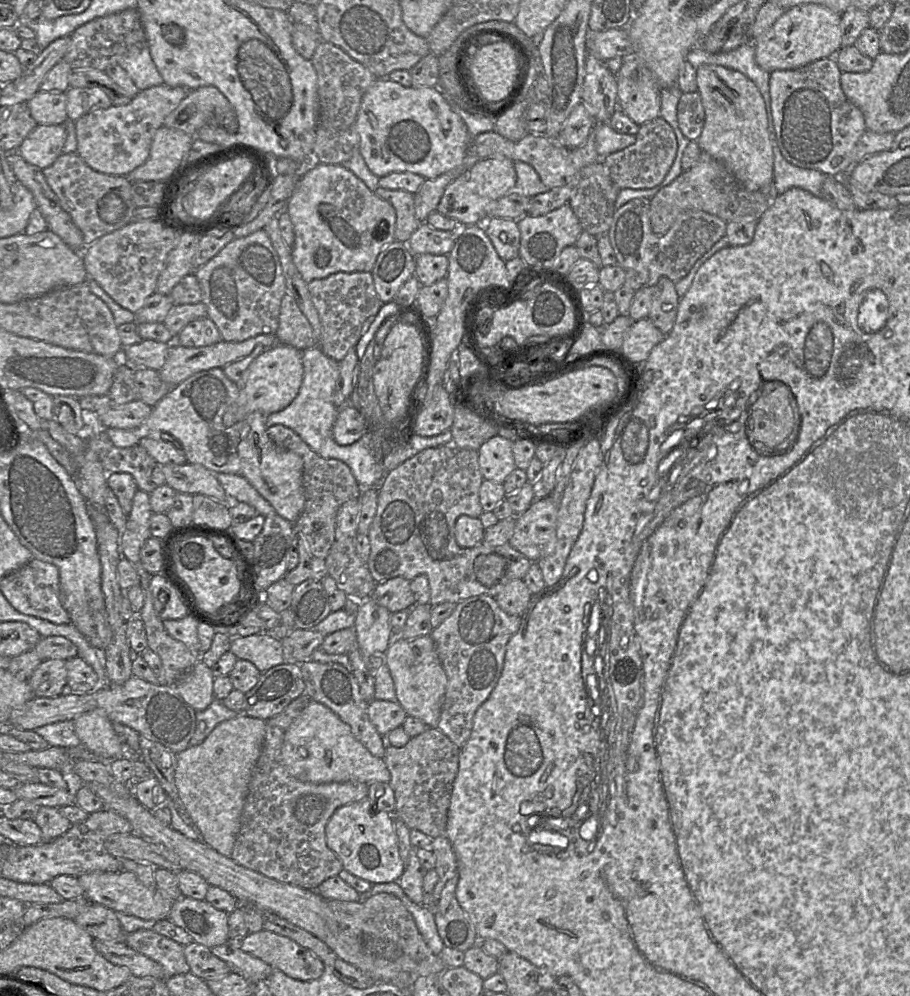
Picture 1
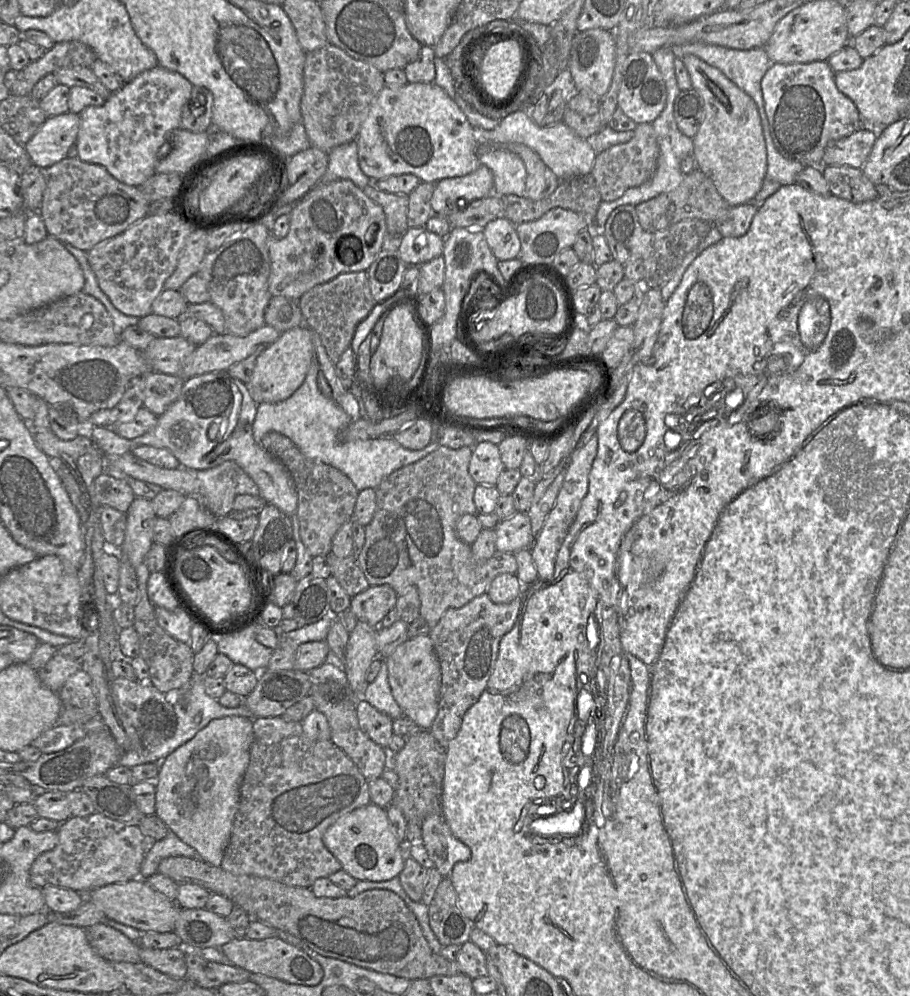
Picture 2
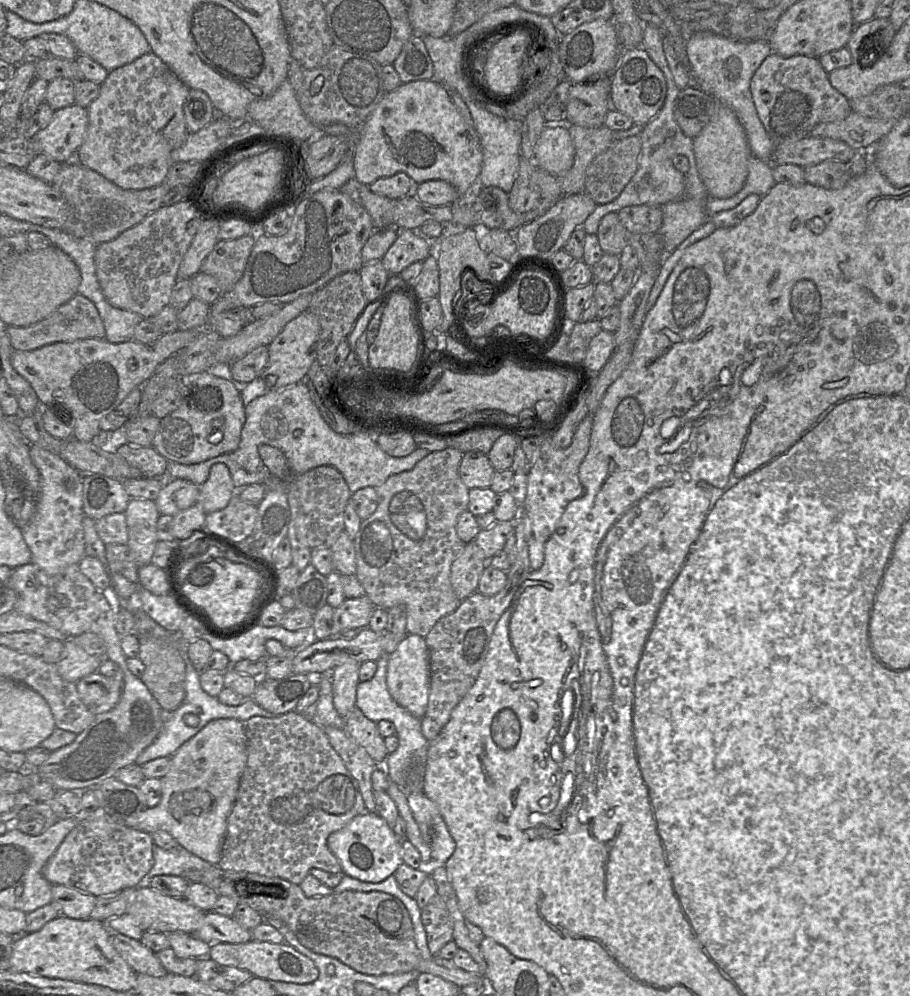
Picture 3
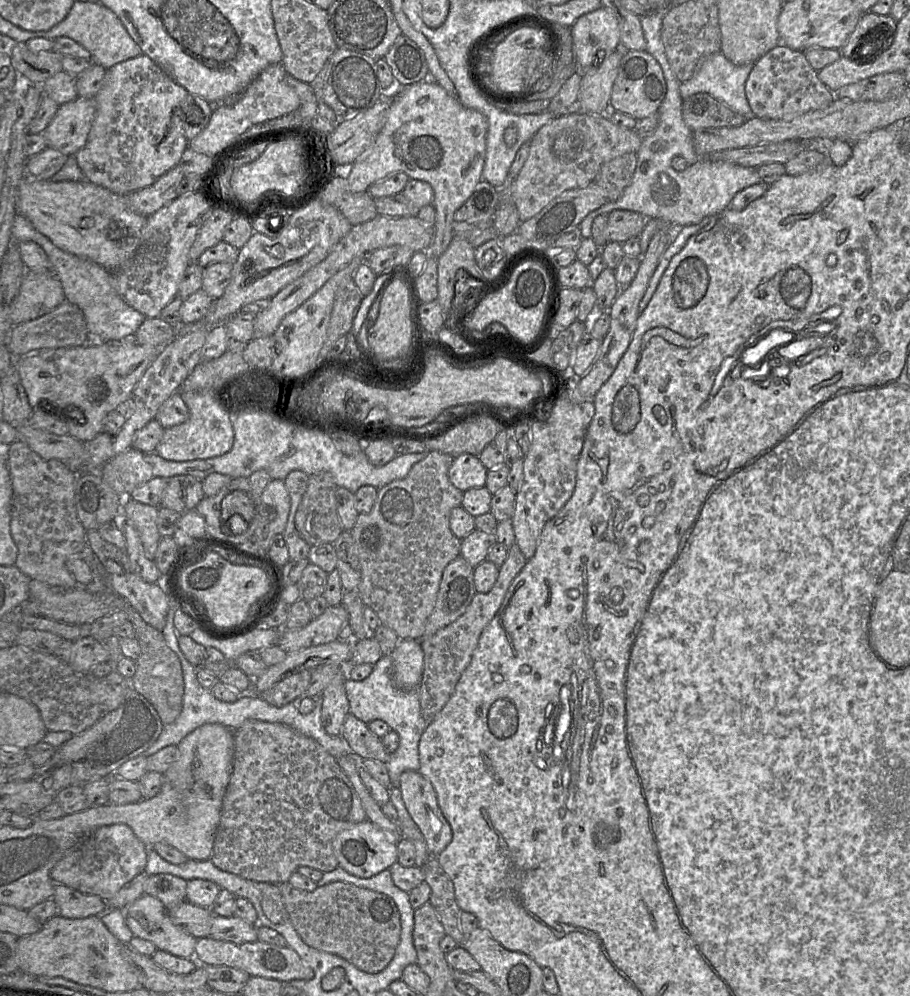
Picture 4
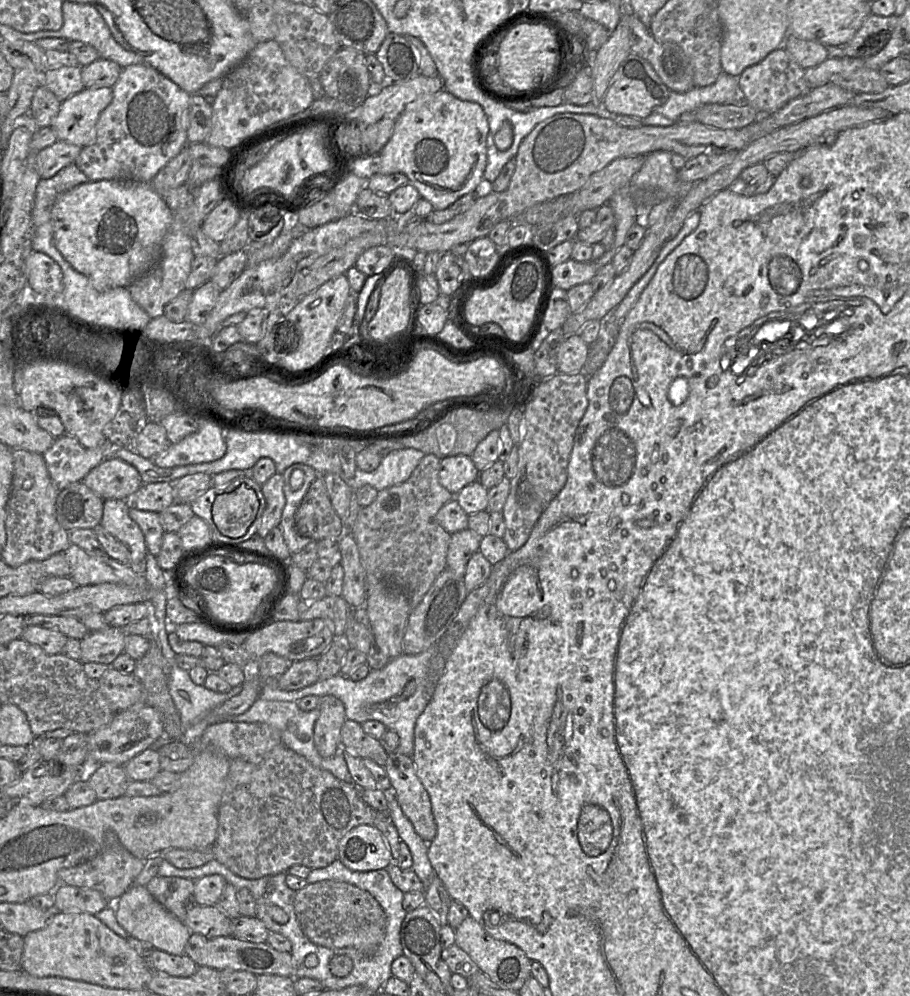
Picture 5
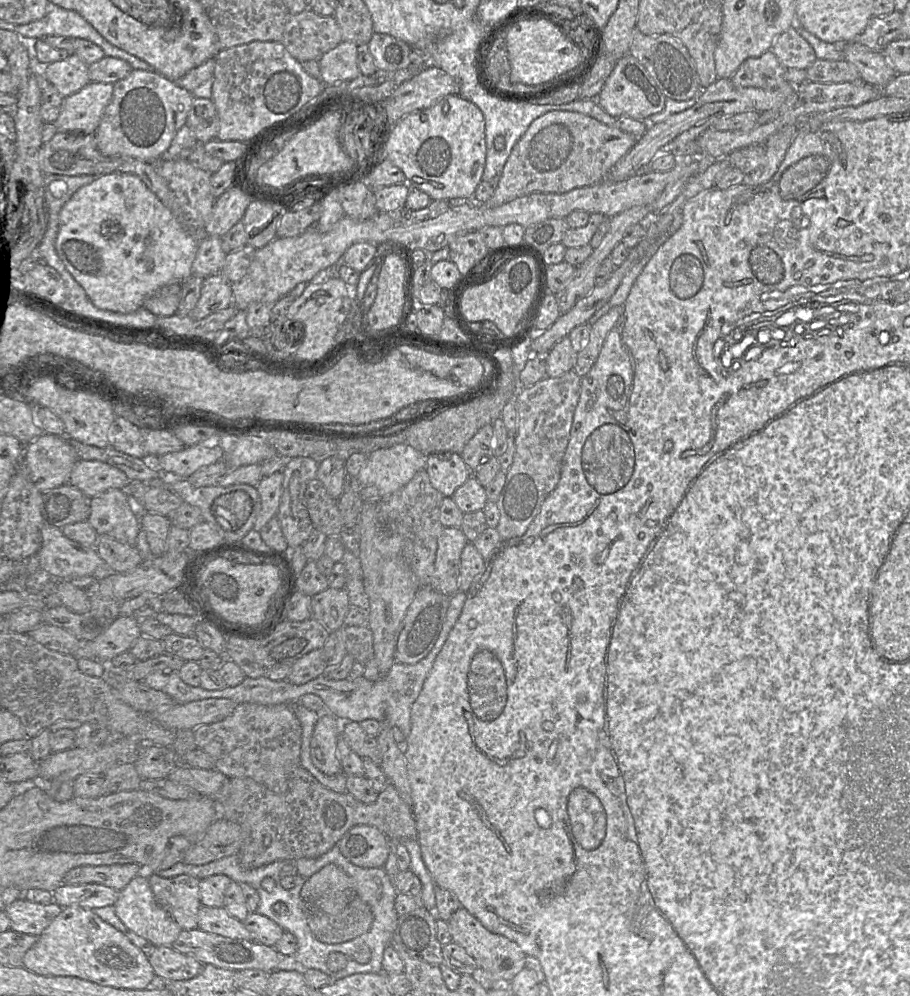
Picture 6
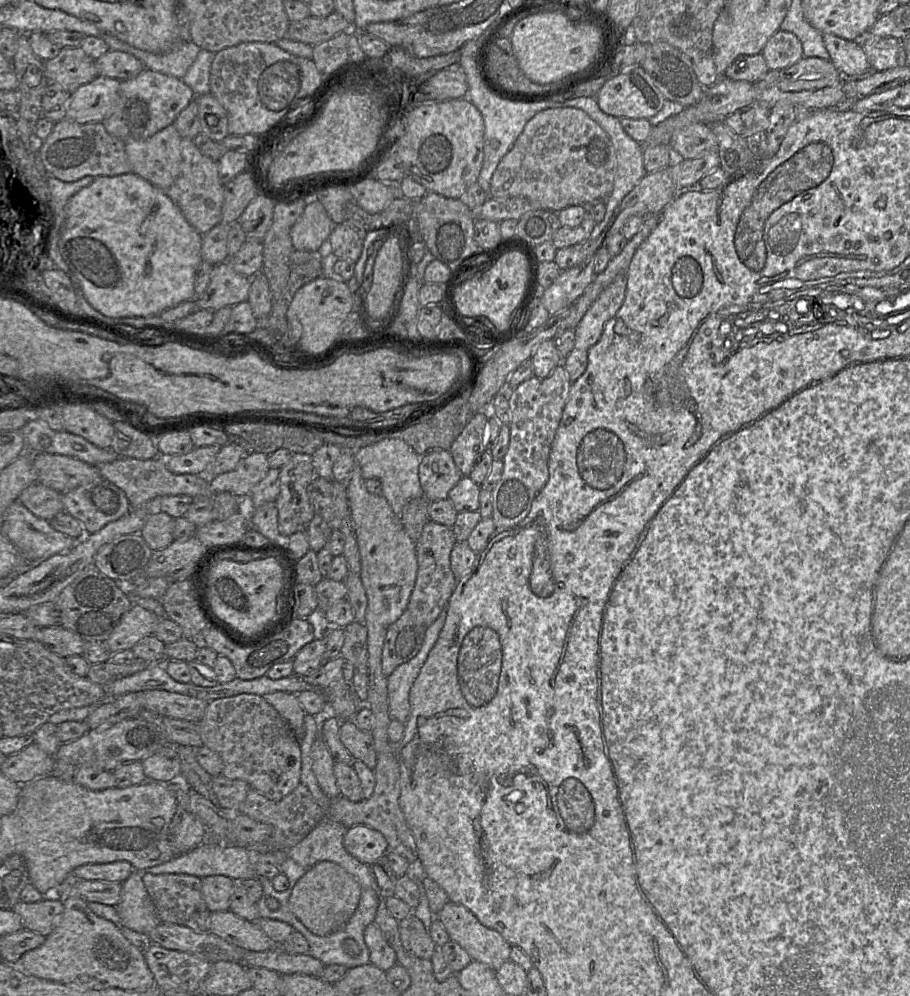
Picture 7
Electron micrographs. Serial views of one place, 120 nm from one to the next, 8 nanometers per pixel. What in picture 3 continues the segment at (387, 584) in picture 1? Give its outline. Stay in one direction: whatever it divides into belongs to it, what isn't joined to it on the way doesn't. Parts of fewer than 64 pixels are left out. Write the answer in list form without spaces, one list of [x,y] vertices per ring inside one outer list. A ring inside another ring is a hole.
[[[367,595],[345,599],[339,607],[334,609],[330,637],[341,637],[340,634],[347,629],[364,629],[368,627],[375,608]]]

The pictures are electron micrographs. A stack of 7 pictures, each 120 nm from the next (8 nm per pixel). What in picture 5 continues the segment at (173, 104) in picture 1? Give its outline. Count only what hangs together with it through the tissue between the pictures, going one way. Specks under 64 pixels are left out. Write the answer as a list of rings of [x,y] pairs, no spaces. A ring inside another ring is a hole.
[[[142,63],[122,68],[112,87],[111,103],[101,112],[96,128],[95,141],[81,149],[76,166],[90,179],[151,182],[161,168],[188,145],[189,93],[153,67]]]

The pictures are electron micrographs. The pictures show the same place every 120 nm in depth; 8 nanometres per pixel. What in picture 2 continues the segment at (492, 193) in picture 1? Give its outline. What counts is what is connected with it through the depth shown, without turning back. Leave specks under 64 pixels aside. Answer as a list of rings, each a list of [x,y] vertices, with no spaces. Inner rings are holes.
[[[480,164],[470,174],[438,181],[430,203],[434,215],[449,216],[464,209],[472,201],[491,195],[493,190],[492,172],[487,166]]]

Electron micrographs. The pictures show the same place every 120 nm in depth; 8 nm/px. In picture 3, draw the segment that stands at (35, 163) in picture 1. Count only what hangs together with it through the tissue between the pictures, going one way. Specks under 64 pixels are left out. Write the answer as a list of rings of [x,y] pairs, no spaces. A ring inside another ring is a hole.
[[[77,104],[54,111],[49,124],[34,135],[39,153],[65,164],[84,142],[88,126],[87,108]]]

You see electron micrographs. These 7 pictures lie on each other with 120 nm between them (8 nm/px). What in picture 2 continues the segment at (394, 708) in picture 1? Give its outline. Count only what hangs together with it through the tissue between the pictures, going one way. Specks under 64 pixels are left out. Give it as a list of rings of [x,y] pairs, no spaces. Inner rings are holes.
[[[366,700],[358,702],[357,717],[361,730],[375,743],[382,747],[389,745],[389,740],[394,735],[391,717],[378,711]]]

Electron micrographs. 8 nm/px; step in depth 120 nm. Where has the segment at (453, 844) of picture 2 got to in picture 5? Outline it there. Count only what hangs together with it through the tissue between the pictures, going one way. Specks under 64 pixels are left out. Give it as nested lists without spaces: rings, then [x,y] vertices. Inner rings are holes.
[[[391,752],[384,768],[403,813],[416,833],[429,843],[436,836],[437,826],[429,794],[416,774],[411,756]]]

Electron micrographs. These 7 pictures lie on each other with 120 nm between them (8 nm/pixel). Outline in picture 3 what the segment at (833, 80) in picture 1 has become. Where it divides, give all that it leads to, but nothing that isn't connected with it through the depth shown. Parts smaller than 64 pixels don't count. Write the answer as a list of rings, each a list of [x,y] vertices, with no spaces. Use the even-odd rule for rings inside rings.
[[[772,52],[755,71],[750,90],[758,116],[776,145],[808,137],[816,125],[840,121],[852,111],[848,99],[830,84],[828,73],[815,57],[783,57]]]

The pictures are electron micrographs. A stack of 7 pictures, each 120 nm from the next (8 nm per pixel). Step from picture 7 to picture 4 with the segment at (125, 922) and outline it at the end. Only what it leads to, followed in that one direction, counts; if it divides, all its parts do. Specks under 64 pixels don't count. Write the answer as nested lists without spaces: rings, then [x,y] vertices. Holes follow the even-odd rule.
[[[144,893],[124,908],[124,919],[134,937],[149,940],[172,955],[194,958],[197,939],[172,922],[159,899]]]

